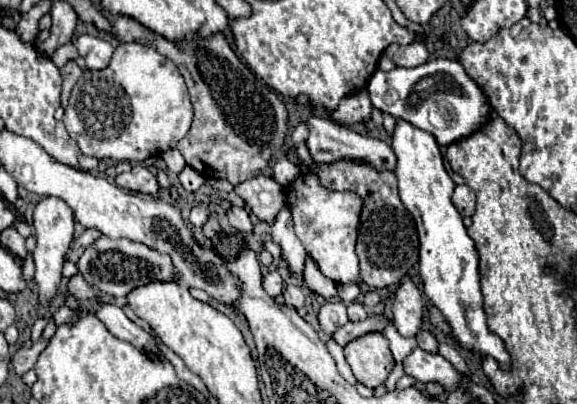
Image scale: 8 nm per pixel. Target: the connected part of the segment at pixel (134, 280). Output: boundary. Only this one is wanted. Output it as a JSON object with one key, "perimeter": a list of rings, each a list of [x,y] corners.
{"perimeter":[[[100,237],[94,245],[90,245],[82,253],[80,273],[92,287],[98,287],[102,293],[108,293],[112,297],[126,297],[132,289],[142,287],[150,281],[176,281],[170,257],[142,243],[134,243],[128,239],[110,239],[110,237]]]}

